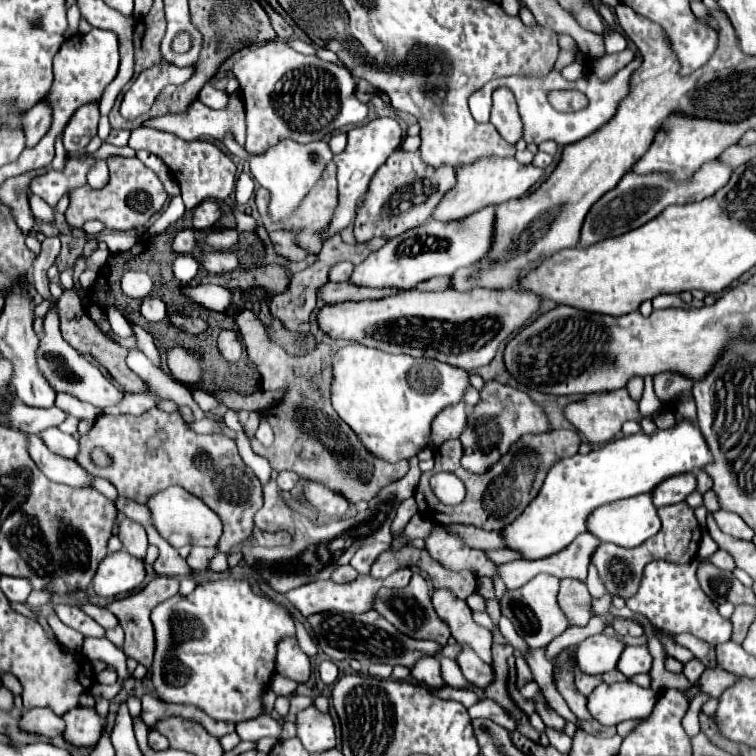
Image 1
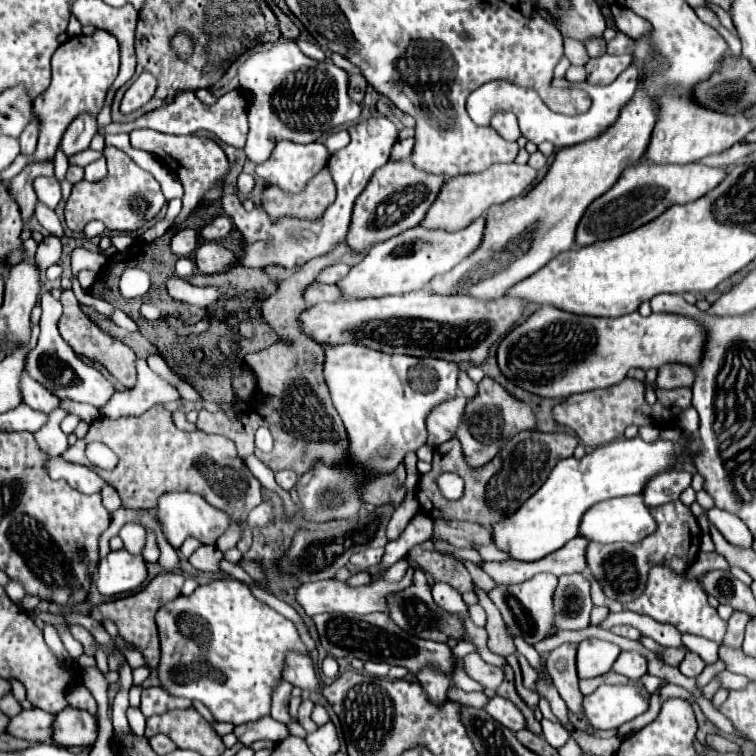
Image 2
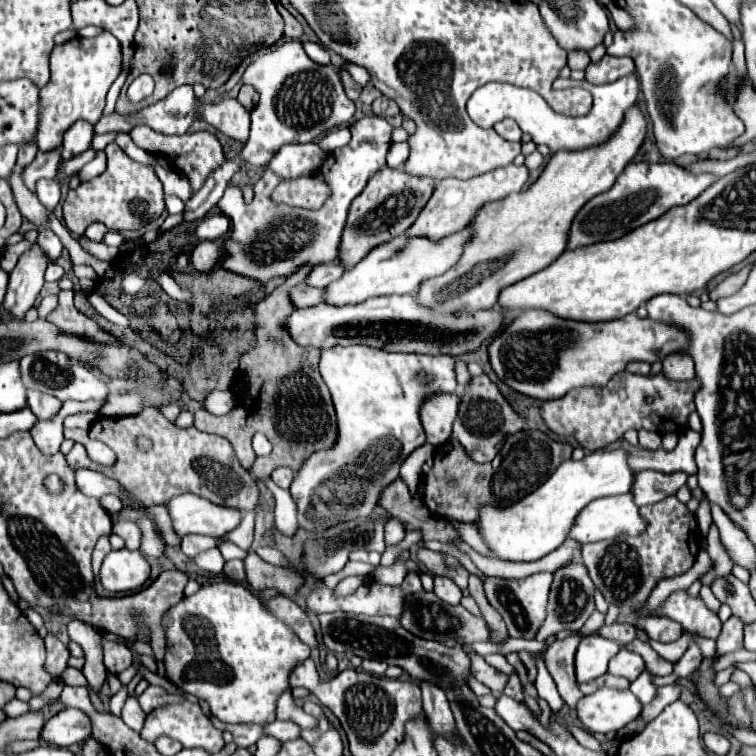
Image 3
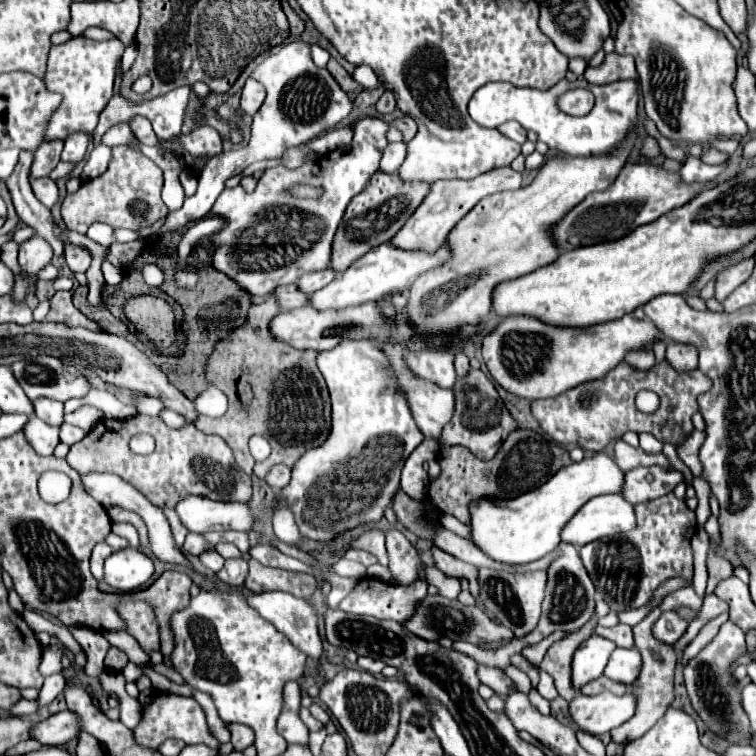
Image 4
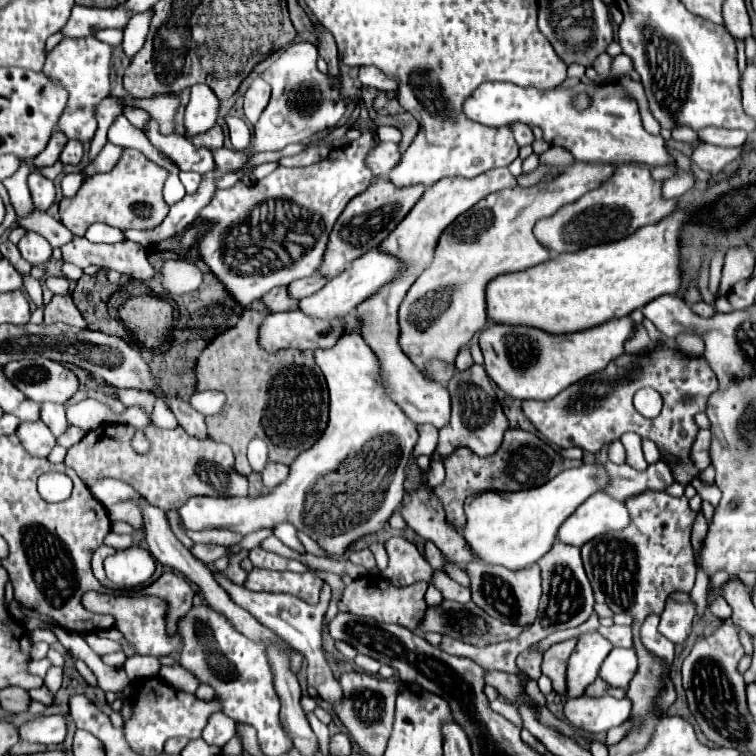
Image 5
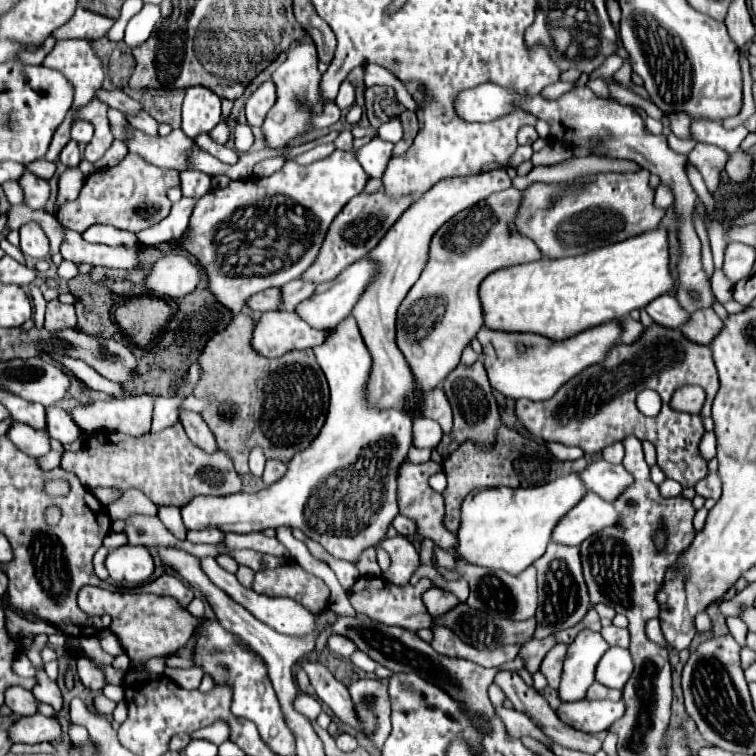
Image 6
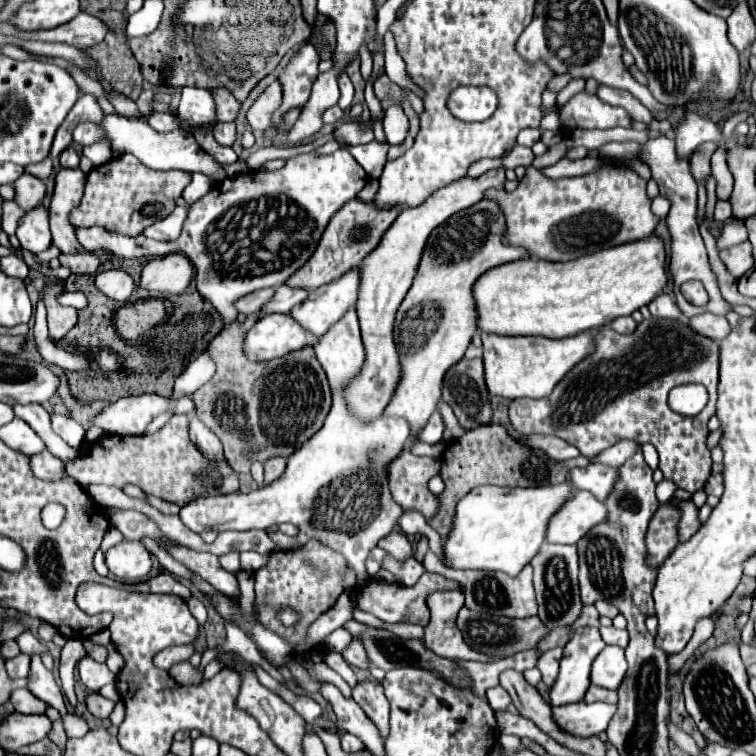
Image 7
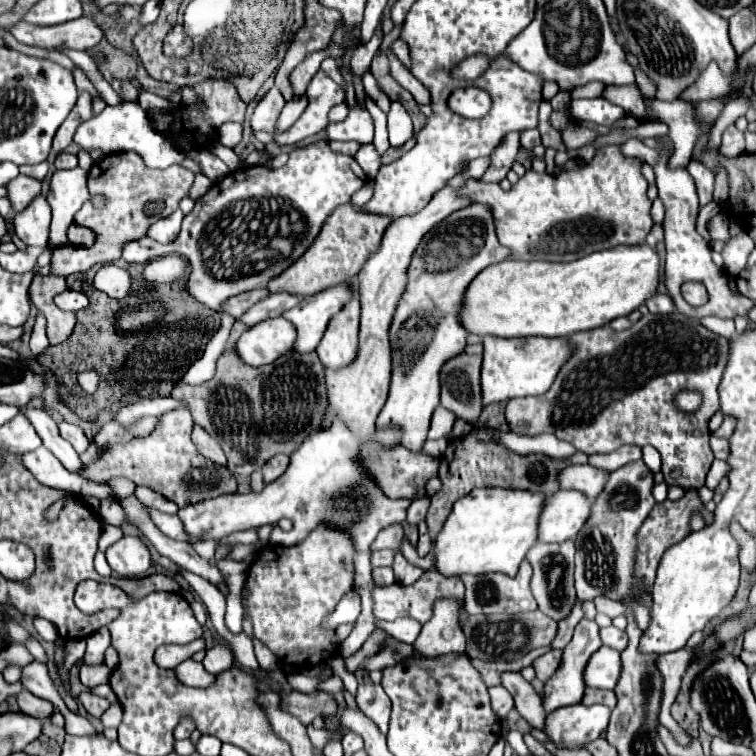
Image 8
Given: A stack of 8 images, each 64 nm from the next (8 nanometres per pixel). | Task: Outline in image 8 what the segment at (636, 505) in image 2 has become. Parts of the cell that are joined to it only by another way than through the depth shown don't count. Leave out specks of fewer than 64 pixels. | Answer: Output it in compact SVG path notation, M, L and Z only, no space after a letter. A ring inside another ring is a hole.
M556 490L546 496L546 506L542 506L542 518L538 518L538 542L564 542L572 540L590 516L590 500L578 490Z

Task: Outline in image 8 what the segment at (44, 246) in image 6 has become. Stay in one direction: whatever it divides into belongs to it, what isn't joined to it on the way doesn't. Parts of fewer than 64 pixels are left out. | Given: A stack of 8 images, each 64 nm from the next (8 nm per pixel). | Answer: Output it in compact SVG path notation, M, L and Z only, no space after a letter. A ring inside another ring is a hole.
M42 194L30 202L30 206L14 216L16 234L24 244L44 246L48 244L48 228L50 228L50 206Z

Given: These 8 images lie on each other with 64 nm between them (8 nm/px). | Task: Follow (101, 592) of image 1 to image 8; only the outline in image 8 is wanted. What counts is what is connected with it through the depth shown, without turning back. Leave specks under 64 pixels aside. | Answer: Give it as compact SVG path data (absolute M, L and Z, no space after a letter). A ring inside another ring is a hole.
M122 536L106 550L114 574L124 578L142 578L150 568L150 550L138 536Z

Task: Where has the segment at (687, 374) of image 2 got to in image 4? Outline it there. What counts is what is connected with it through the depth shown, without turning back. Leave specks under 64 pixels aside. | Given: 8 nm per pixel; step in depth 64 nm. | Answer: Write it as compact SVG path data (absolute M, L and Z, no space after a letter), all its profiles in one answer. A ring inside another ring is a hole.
M680 342L668 344L666 358L676 370L692 370L692 366L698 366L698 350L694 350L694 346L686 346Z

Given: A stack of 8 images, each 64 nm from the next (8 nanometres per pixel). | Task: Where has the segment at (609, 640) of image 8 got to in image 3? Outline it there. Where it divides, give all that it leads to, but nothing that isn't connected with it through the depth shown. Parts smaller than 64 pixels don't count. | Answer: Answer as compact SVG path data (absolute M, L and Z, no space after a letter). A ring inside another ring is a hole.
M614 624L614 626L600 626L598 634L618 642L620 646L630 644L636 638L636 628L632 624Z

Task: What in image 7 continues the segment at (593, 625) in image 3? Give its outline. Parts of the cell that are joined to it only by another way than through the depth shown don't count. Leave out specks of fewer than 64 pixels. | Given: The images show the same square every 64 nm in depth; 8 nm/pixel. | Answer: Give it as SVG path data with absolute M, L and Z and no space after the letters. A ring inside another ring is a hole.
M562 648L546 650L546 652L538 658L538 670L542 672L542 682L544 682L546 686L552 686L554 680L556 680L560 658L562 658Z

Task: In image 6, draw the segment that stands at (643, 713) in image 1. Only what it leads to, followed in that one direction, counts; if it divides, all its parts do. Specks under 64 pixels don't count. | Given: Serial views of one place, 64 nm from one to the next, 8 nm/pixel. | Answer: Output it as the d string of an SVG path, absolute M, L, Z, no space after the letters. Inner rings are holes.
M578 700L564 702L556 710L558 718L572 726L574 730L582 730L586 734L598 734L608 730L608 726L624 714L624 702L612 700Z

